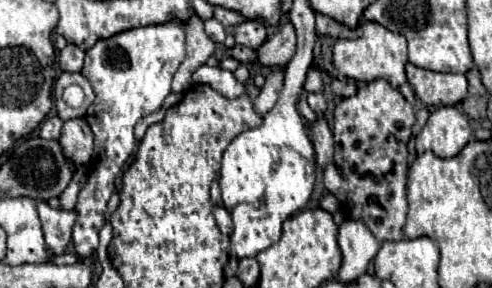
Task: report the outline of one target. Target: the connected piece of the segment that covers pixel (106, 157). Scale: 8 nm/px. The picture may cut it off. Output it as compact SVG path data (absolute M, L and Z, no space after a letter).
M171 18L165 24L131 28L127 32L109 36L107 40L97 40L97 44L85 52L81 74L95 90L95 102L87 108L85 114L85 120L95 134L95 160L75 206L77 222L73 226L73 244L81 258L91 256L99 246L99 230L103 226L107 202L115 190L115 178L121 174L127 158L135 148L133 126L143 116L161 108L163 100L171 92L173 74L183 58L185 24L177 18Z

